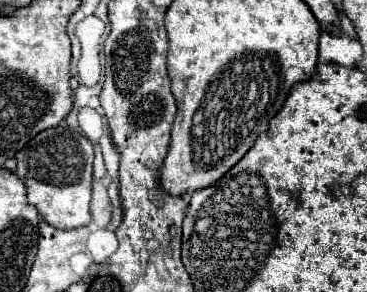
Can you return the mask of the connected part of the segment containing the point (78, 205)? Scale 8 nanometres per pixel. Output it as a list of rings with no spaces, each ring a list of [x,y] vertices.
[[[53,127],[41,131],[25,149],[17,153],[17,177],[25,183],[27,187],[27,199],[29,205],[37,207],[39,215],[53,227],[59,229],[75,229],[83,227],[91,221],[89,213],[89,203],[91,203],[91,167],[93,167],[93,145],[77,131],[73,129],[63,129],[63,127]]]

